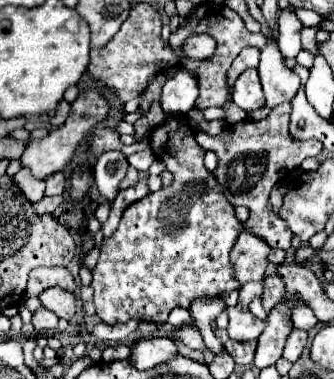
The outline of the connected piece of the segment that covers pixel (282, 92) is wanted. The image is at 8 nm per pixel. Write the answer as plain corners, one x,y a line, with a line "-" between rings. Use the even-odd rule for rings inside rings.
275,39
267,41
265,49
261,51
259,77
263,83
267,107
277,107
279,103
291,101
297,95
299,77
285,65

